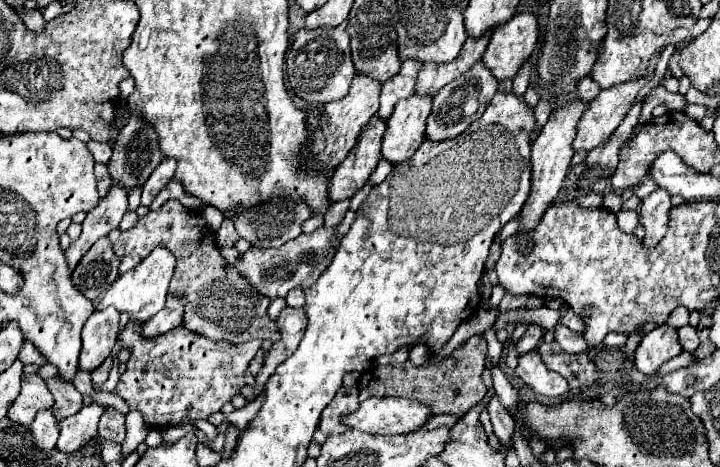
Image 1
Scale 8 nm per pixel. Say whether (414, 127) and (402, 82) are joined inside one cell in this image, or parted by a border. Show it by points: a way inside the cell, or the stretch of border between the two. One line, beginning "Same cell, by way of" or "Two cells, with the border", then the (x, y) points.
Two cells, with the border (386, 121), (388, 121), (388, 118), (392, 115), (392, 112), (394, 111), (395, 105), (401, 99), (408, 99), (415, 93)

